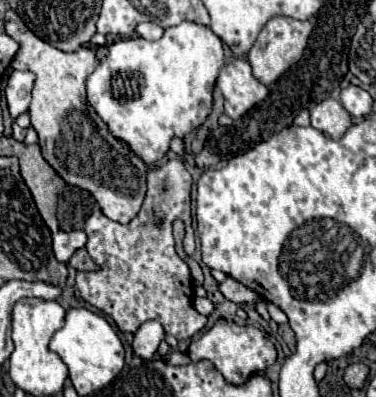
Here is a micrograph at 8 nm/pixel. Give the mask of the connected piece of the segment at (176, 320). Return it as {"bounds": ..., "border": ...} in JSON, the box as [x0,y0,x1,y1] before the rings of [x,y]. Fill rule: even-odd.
{"bounds":[75,157,207,341],"border":[[[175,157],[167,163],[153,165],[147,173],[147,195],[141,205],[141,211],[137,217],[133,217],[127,225],[112,221],[101,213],[101,209],[95,209],[93,215],[85,221],[85,233],[89,237],[87,251],[93,263],[99,267],[95,273],[77,273],[75,287],[81,293],[81,299],[89,303],[91,307],[103,311],[109,315],[117,327],[123,333],[135,333],[141,323],[155,319],[163,325],[163,329],[173,335],[177,341],[189,339],[195,333],[199,333],[207,325],[207,317],[199,315],[193,307],[193,281],[191,271],[187,263],[175,253],[175,239],[173,239],[173,221],[181,219],[185,223],[185,251],[195,251],[195,239],[193,239],[193,227],[191,227],[191,187],[193,179],[189,171],[183,165],[181,157]]]}

